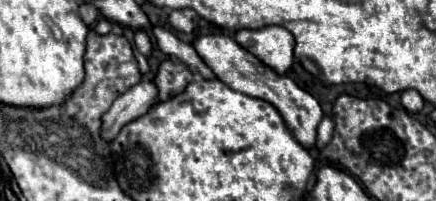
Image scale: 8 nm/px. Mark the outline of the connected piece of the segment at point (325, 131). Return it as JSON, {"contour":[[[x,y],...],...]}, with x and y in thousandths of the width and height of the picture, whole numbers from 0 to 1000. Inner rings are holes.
{"contour":[[[745,582],[727,642],[727,731],[741,731],[759,701],[764,672],[764,602],[755,582]]]}

